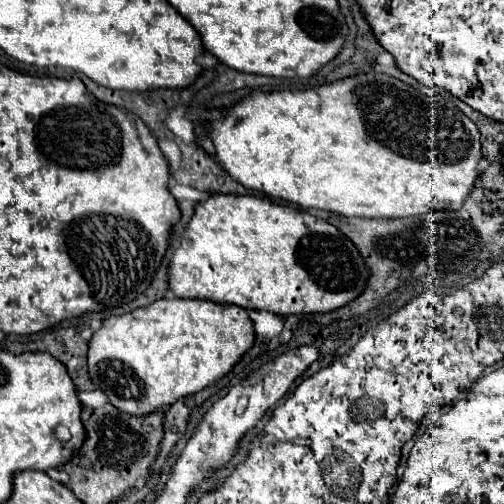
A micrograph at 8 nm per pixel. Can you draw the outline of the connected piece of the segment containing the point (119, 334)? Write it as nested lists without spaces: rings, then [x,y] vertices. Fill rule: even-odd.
[[[161,298],[145,308],[137,308],[123,316],[111,316],[103,322],[89,342],[89,376],[99,390],[109,396],[109,402],[129,416],[145,416],[169,408],[181,398],[215,386],[225,378],[243,354],[255,342],[255,328],[247,310],[239,306],[221,306],[209,300]]]

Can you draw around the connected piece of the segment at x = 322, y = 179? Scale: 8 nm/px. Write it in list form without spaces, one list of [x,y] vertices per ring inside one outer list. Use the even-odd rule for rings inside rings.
[[[367,72],[367,74],[357,74],[353,78],[345,78],[333,84],[319,86],[317,90],[303,90],[303,92],[253,92],[245,100],[237,102],[227,120],[223,122],[213,122],[211,126],[211,140],[217,148],[217,158],[221,166],[245,188],[259,190],[269,194],[271,198],[279,198],[285,202],[293,202],[301,208],[319,208],[319,210],[329,210],[341,216],[357,216],[357,218],[405,218],[405,216],[419,216],[427,214],[433,210],[459,210],[467,196],[471,194],[475,180],[481,176],[477,170],[479,160],[483,158],[481,154],[481,140],[479,140],[479,130],[477,126],[457,108],[449,106],[447,102],[439,102],[435,98],[423,96],[409,84],[391,78],[387,74],[377,74],[377,72]]]

